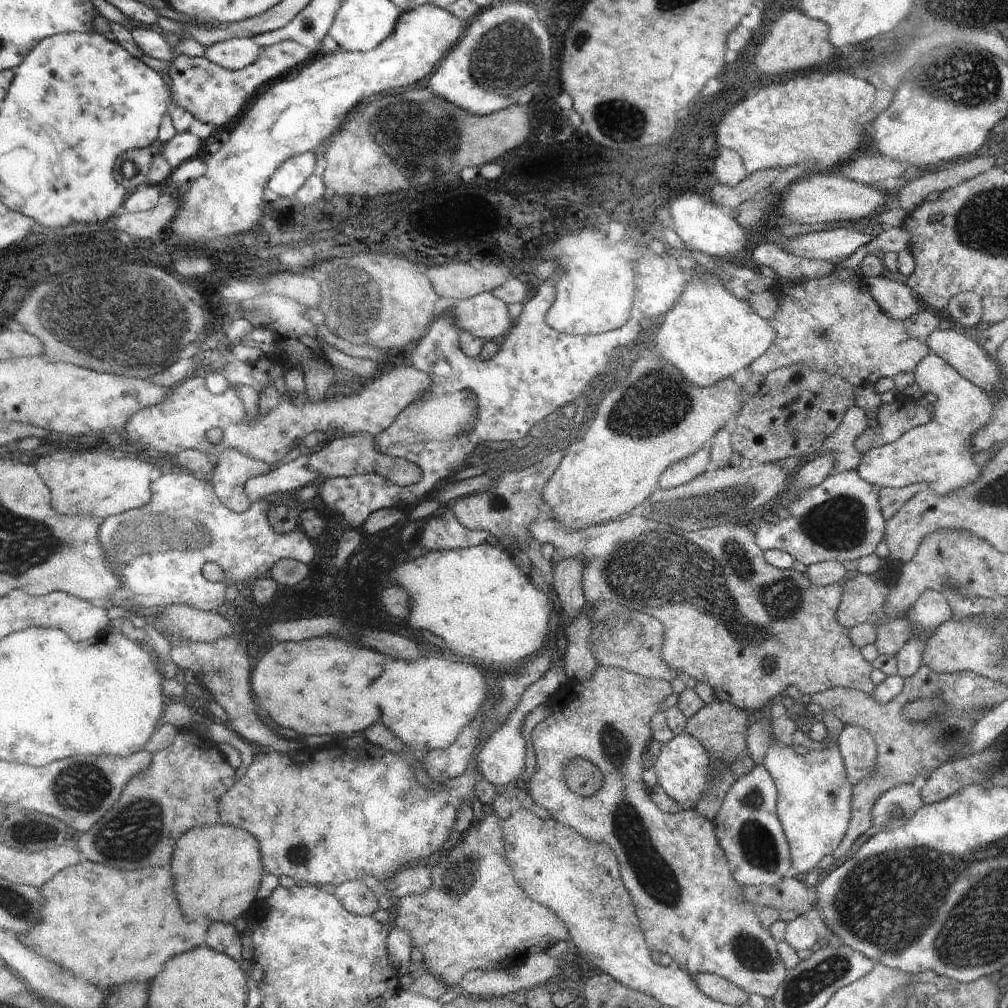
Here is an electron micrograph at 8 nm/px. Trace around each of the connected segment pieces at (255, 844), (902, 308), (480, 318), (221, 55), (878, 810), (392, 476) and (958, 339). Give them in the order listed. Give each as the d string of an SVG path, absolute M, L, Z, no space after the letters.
M200 826L190 830L178 850L174 850L174 878L178 878L178 898L182 898L182 910L194 918L202 914L208 920L234 923L256 898L258 884L262 880L260 843L253 834L232 826Z
M888 274L880 277L865 277L873 297L881 309L894 320L903 321L916 314L922 306L913 290L902 282L896 282Z
M478 294L474 298L460 300L450 312L458 328L464 328L486 341L499 339L510 330L508 306L496 300L492 294Z
M252 38L230 39L207 46L204 57L218 66L237 71L256 61L261 48Z
M917 784L898 785L877 798L872 808L874 826L894 831L905 825L923 805Z
M370 433L349 435L345 438L334 439L326 447L316 453L309 455L308 466L318 474L325 477L352 476L354 474L378 473L390 482L398 482L399 487L407 487L408 484L416 482L417 464L412 461L406 462L400 457L391 457L378 450L376 438Z
M934 329L926 338L929 349L949 362L985 392L998 390L1002 374L978 342L953 329Z

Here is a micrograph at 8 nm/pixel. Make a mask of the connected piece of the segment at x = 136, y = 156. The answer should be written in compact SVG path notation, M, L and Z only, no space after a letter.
M152 147L132 149L122 153L115 166L118 182L129 192L137 190L144 183L149 184L154 159Z

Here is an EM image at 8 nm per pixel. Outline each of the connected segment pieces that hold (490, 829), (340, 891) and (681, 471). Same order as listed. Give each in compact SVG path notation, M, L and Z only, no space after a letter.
M482 812L465 825L467 830L463 836L448 849L435 854L434 862L429 864L431 887L427 892L399 898L391 923L392 928L406 931L413 947L422 952L422 970L444 981L450 989L456 989L469 970L510 970L522 966L534 953L546 952L555 942L570 941L563 920L550 907L534 902L518 885L509 865L497 815Z
M346 881L335 887L333 894L344 904L347 911L363 917L372 917L379 909L378 895L364 882Z
M709 446L702 450L698 449L692 456L681 458L661 474L660 487L669 489L690 482L699 474L706 472L706 466L710 460Z

